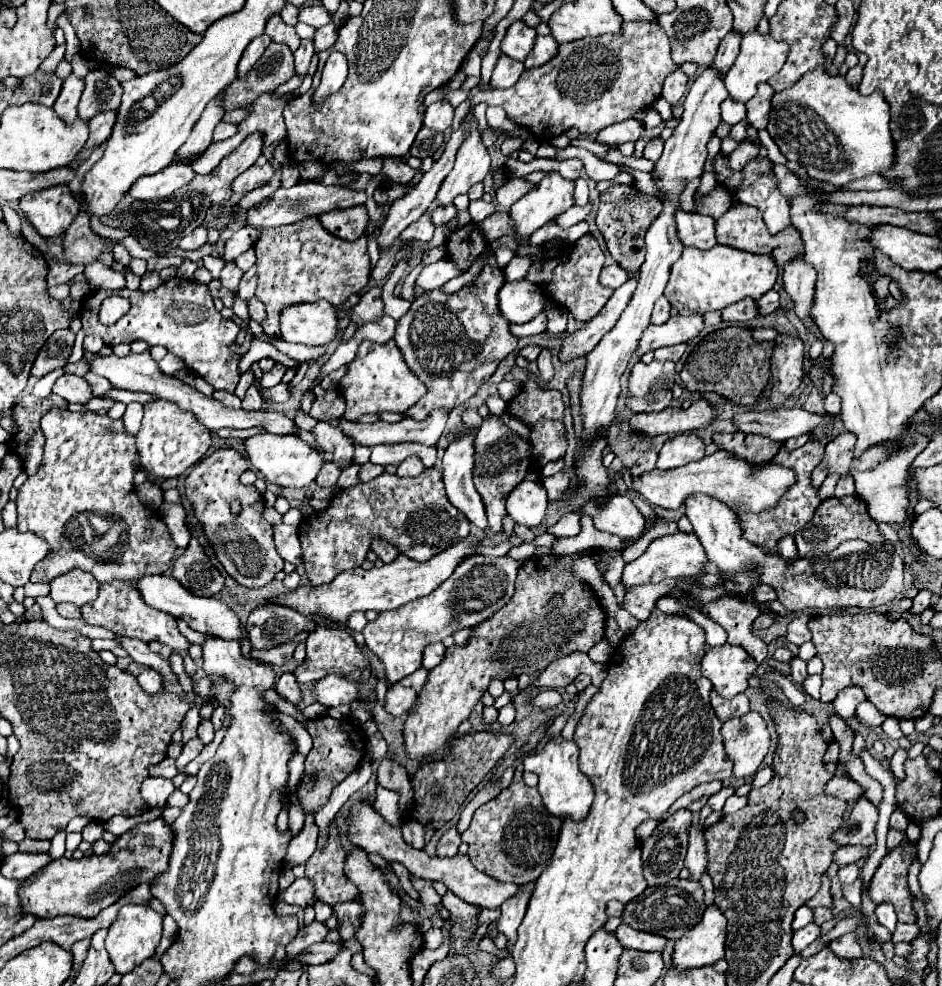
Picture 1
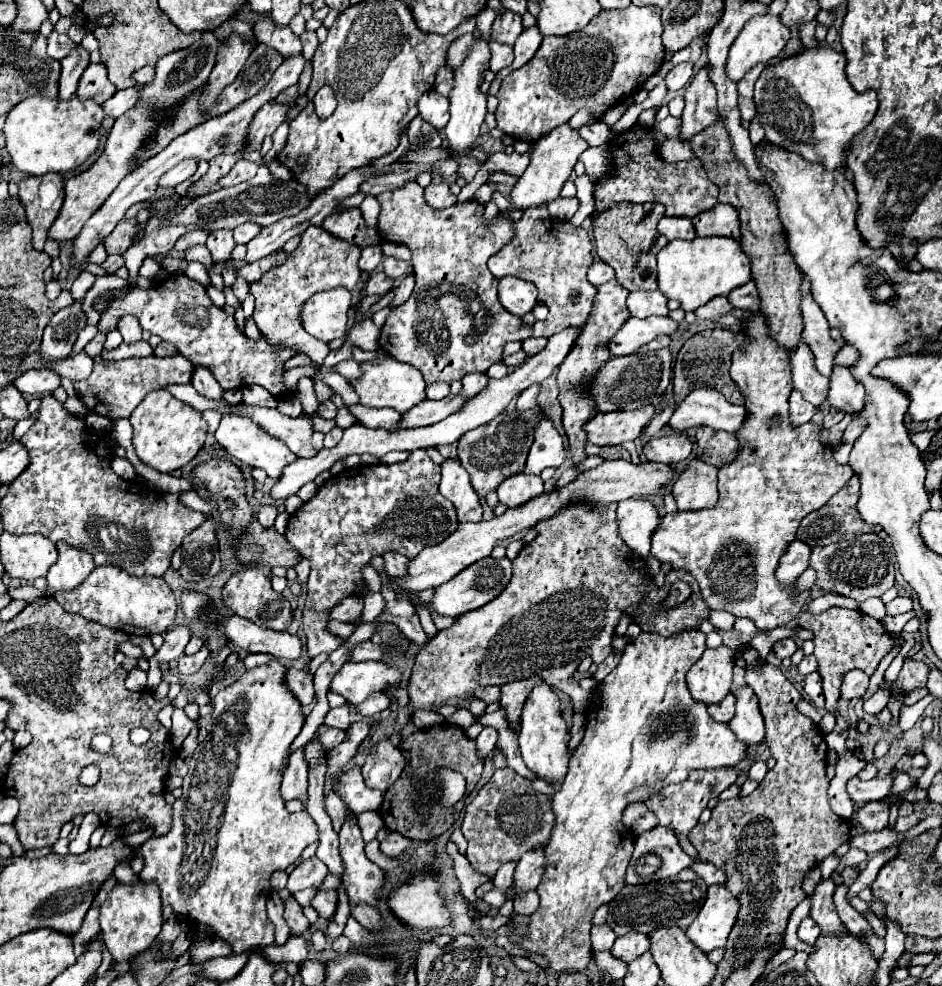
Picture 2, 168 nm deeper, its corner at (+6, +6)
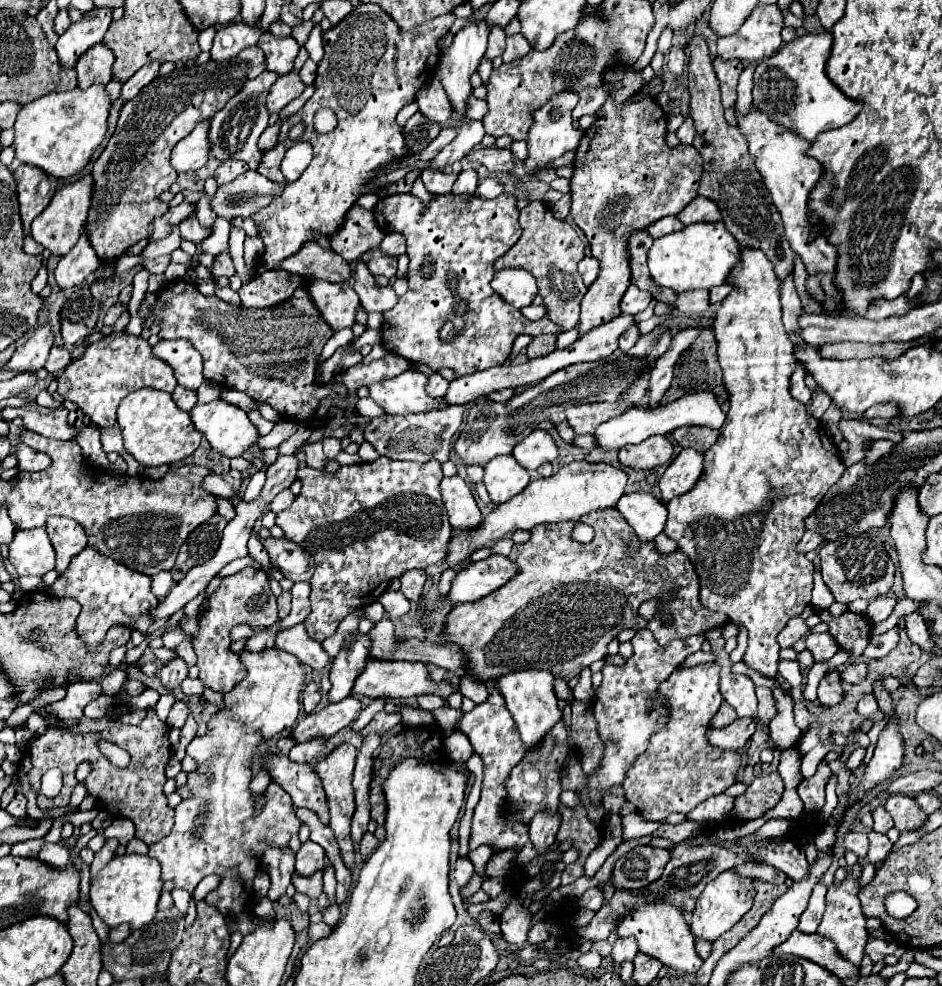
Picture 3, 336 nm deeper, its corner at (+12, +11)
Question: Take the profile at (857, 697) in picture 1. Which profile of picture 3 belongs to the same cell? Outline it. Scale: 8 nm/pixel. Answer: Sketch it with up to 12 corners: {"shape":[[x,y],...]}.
{"shape":[[850,663],[842,671],[846,683],[866,679],[864,663]]}

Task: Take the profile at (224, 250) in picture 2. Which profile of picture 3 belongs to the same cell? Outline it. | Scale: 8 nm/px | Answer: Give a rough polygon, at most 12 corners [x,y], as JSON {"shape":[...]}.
{"shape":[[202,195],[196,205],[196,219],[212,227],[216,213],[210,209],[210,197]]}

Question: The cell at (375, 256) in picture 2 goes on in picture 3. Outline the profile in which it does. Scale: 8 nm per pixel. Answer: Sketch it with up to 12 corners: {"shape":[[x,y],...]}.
{"shape":[[366,263],[354,269],[354,291],[368,313],[384,313],[398,297],[374,283]]}

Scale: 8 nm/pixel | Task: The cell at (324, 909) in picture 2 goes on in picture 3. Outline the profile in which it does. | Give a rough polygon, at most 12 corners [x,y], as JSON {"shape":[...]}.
{"shape":[[322,871],[314,877],[292,873],[292,885],[296,891],[308,897],[322,893]]}

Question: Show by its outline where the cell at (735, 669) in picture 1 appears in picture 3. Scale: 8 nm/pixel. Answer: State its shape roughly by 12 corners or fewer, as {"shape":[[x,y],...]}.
{"shape":[[720,665],[658,689],[668,723],[626,771],[648,821],[688,813],[736,783],[738,751],[708,743]]}

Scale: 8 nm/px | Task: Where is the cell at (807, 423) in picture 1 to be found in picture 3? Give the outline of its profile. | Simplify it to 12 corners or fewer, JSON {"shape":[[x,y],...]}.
{"shape":[[694,391],[664,407],[632,407],[598,425],[618,451],[684,425],[720,429],[716,397]]}

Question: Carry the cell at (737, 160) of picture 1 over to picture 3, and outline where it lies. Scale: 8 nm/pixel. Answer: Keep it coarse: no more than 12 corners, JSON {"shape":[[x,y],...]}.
{"shape":[[756,63],[746,65],[738,83],[738,109],[746,113],[752,103],[752,75]]}

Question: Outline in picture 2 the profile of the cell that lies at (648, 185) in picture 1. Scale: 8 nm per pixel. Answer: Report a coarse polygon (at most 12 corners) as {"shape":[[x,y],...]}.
{"shape":[[664,216],[658,232],[668,240],[692,240],[692,218]]}

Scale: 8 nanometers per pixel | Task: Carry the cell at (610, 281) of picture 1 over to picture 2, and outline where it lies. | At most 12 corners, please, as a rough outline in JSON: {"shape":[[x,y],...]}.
{"shape":[[602,260],[588,270],[588,282],[594,286],[612,280],[614,270]]}

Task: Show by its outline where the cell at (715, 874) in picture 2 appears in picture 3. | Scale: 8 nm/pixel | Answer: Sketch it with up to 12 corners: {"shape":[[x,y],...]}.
{"shape":[[749,862],[733,871],[752,879],[783,884],[788,877],[773,866]]}

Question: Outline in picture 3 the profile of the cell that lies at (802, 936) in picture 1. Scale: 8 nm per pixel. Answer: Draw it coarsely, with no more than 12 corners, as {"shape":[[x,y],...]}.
{"shape":[[814,885],[810,903],[800,915],[798,929],[816,933],[822,913],[826,885]]}

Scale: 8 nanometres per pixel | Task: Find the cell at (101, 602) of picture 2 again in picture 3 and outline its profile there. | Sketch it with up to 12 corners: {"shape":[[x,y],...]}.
{"shape":[[86,547],[50,587],[82,605],[94,649],[112,625],[148,633],[150,577]]}

